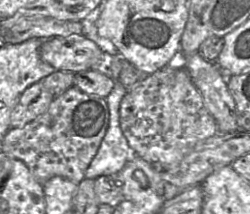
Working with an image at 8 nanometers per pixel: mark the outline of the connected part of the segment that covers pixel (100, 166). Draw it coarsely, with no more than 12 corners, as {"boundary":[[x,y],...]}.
{"boundary":[[119,82],[105,98],[109,124],[85,177],[119,173],[136,153],[120,128],[127,89]]}

